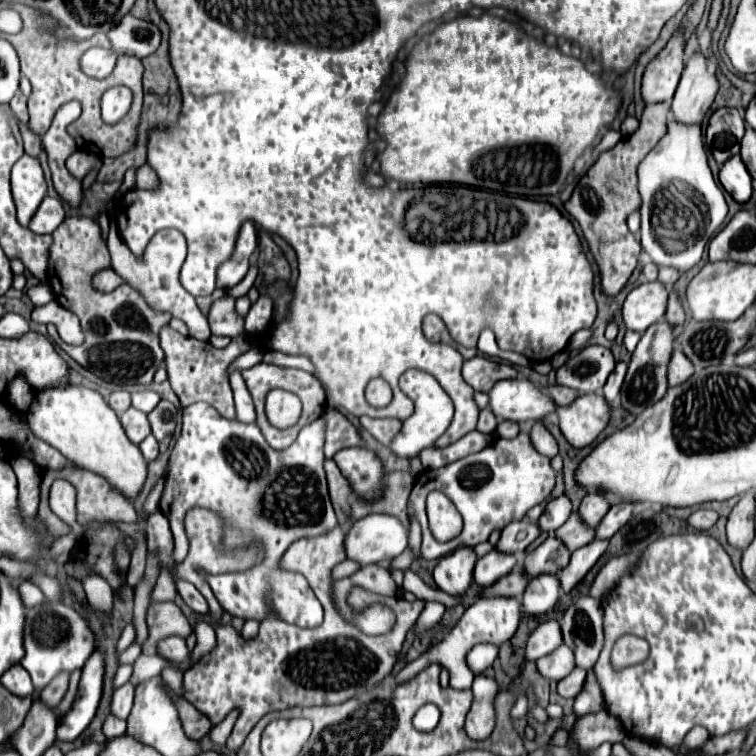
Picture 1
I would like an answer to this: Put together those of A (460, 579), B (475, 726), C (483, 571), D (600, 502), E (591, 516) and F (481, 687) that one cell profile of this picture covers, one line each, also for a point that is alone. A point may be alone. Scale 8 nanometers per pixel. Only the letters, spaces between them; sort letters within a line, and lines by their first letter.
A
B F
C
D E

